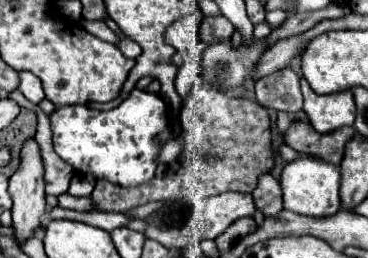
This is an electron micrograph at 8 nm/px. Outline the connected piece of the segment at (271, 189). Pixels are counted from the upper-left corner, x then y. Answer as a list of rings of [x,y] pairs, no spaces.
[[[271,173],[261,175],[259,185],[257,185],[257,189],[253,191],[253,199],[255,199],[257,209],[259,209],[263,215],[267,215],[267,217],[279,215],[279,213],[283,211],[281,187],[279,187],[279,181],[273,179]]]

